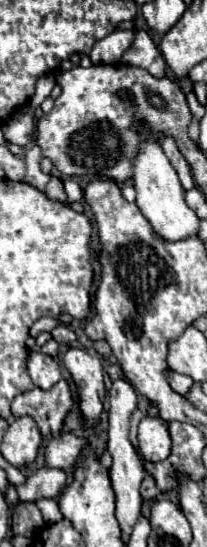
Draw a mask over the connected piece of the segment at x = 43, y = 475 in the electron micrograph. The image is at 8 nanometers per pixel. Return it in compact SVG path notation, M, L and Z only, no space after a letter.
M41 468L27 478L25 484L17 486L19 500L35 502L39 498L57 498L65 488L67 472L61 468Z

